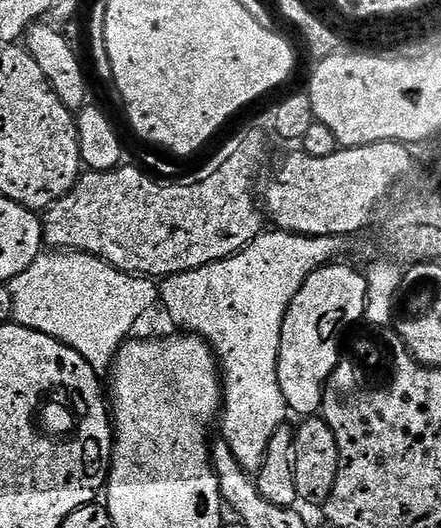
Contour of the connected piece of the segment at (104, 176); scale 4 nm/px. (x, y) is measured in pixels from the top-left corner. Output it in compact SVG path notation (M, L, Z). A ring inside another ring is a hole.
M245 131L238 139L231 139L215 159L219 167L212 175L196 183L158 183L139 167L120 165L112 171L88 170L65 197L47 208L42 216L43 242L48 248L60 251L83 251L106 259L117 269L148 277L164 277L185 273L211 262L228 259L262 235L265 230L265 211L255 200L255 182L267 167L271 151L267 139L259 131Z

